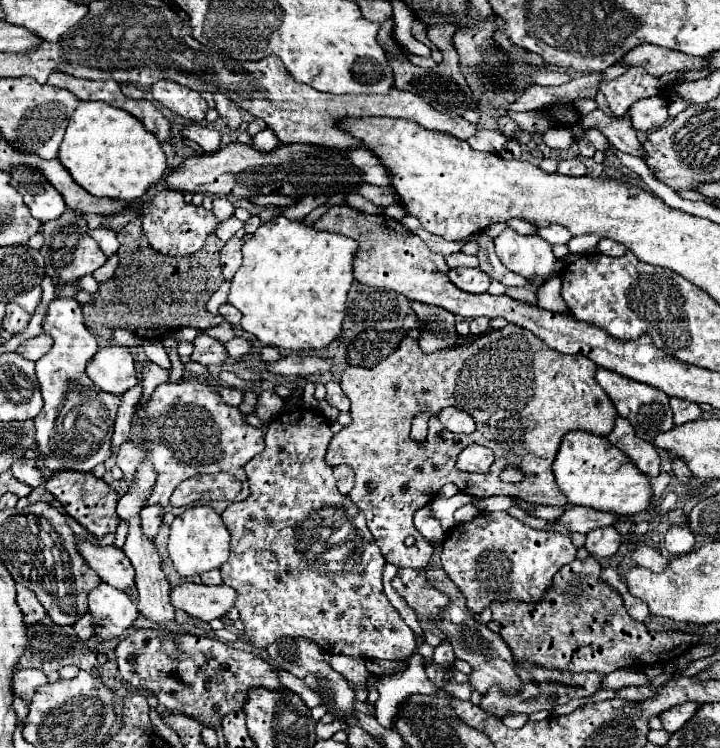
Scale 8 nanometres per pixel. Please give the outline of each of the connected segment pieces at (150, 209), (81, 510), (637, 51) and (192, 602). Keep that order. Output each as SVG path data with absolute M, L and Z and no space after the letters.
M170 189L160 191L152 201L148 201L142 207L142 217L144 217L142 221L144 235L148 237L150 245L164 255L190 255L198 251L204 245L206 237L220 223L212 211L186 203L180 191L170 191Z
M58 471L58 475L50 475L50 479L44 485L64 505L68 515L72 515L78 523L82 523L96 537L104 537L106 533L116 531L120 523L120 517L114 511L118 503L118 495L102 479L96 479L92 473L82 475L82 471Z
M644 43L640 47L634 47L634 51L626 53L624 59L618 63L626 65L626 67L642 67L646 73L660 77L660 75L666 75L670 71L700 69L704 65L704 59L682 55L680 51L672 51L672 49Z
M184 583L174 587L170 601L174 607L184 609L202 621L222 619L234 607L236 591L228 585L204 585L204 583Z

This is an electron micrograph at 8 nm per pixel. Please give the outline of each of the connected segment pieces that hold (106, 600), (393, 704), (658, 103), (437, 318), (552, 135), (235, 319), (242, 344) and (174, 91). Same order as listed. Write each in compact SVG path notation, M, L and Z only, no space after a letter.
M100 583L88 595L90 613L94 615L96 633L100 639L112 639L124 635L128 627L134 625L138 615L130 595L126 591L118 591L108 583Z
M414 653L410 657L406 671L394 675L370 673L366 683L374 685L380 693L380 699L376 701L376 719L384 727L392 727L392 721L398 711L398 703L402 703L406 697L414 693L436 695L436 685L428 681L424 673L424 657L420 653Z
M648 97L630 107L630 121L636 131L650 131L660 127L666 119L668 103L662 97Z
M412 303L418 319L420 319L420 329L426 331L420 337L420 345L424 353L432 353L434 349L444 349L444 347L454 347L458 333L454 329L456 317L434 305L424 305L424 303Z
M554 127L544 133L544 143L552 149L568 149L572 145L572 133L566 127Z
M224 303L222 307L220 307L220 315L228 321L228 323L232 323L234 327L238 327L240 325L240 319L242 319L242 313L234 307L234 305L230 305L230 303Z
M234 337L232 341L228 341L224 345L226 345L226 351L232 359L238 359L238 357L242 357L254 349L254 343L250 339L244 339L244 337Z
M154 83L152 95L156 101L160 101L164 107L172 109L176 115L200 123L206 117L208 103L200 97L200 93L190 91L188 87L178 87L178 83Z

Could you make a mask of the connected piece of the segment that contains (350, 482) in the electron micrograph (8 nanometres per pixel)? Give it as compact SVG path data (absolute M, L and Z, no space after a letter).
M336 465L334 467L334 477L336 477L336 483L338 483L338 491L342 495L348 495L350 489L354 487L354 471L352 471L352 467Z

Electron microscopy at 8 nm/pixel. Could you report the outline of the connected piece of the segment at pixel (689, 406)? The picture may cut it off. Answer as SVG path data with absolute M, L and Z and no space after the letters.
M672 397L672 399L670 399L670 407L672 407L672 411L674 411L674 423L676 423L676 425L684 425L684 423L696 421L696 419L702 415L698 403L684 401L684 399L678 399L678 397Z

